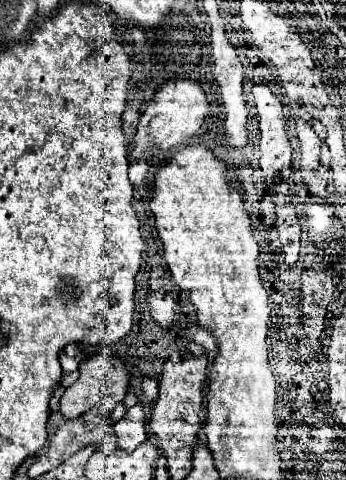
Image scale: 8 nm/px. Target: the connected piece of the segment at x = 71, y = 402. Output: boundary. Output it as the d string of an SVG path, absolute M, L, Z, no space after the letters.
M106 354L88 356L86 360L80 362L80 378L70 388L66 388L60 398L60 414L66 420L74 420L88 412L90 408L104 408L104 412L110 414L114 406L120 402L120 398L124 398L126 390L128 390L128 370L118 358Z

